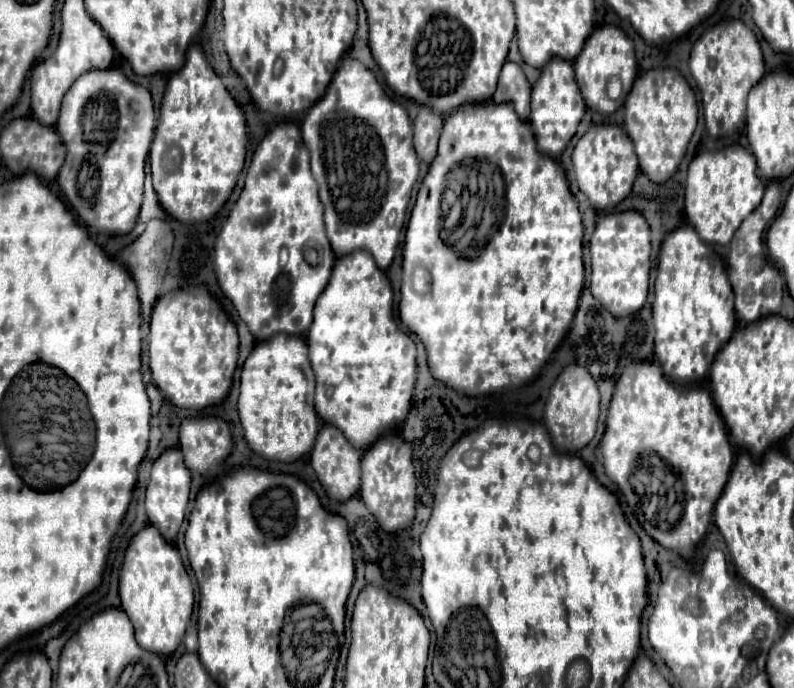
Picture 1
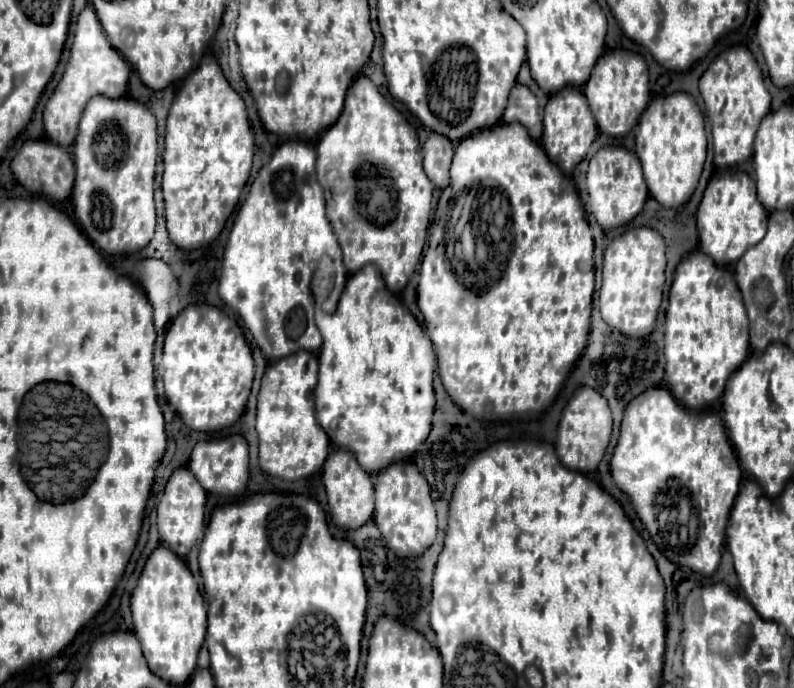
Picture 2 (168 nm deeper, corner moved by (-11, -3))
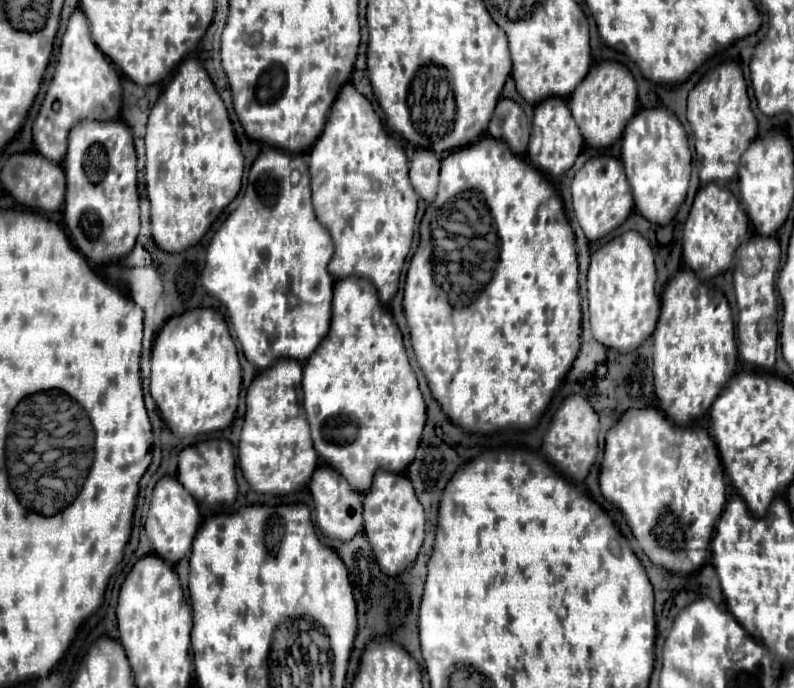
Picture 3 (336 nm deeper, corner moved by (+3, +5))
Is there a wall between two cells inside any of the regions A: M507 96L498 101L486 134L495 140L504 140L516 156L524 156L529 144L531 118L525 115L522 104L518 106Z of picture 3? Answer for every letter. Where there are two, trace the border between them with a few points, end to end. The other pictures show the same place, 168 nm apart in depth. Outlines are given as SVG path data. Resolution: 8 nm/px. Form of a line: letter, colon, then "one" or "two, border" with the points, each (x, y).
A: one

